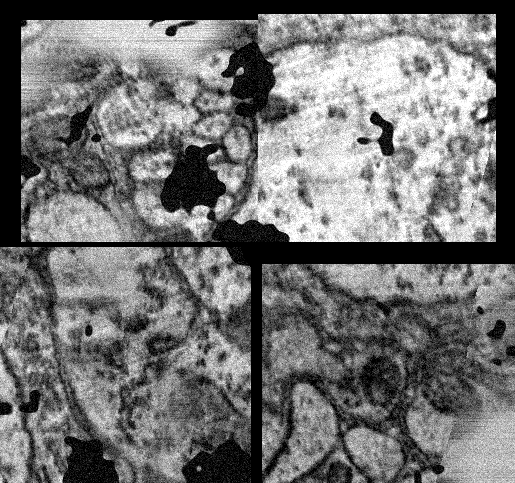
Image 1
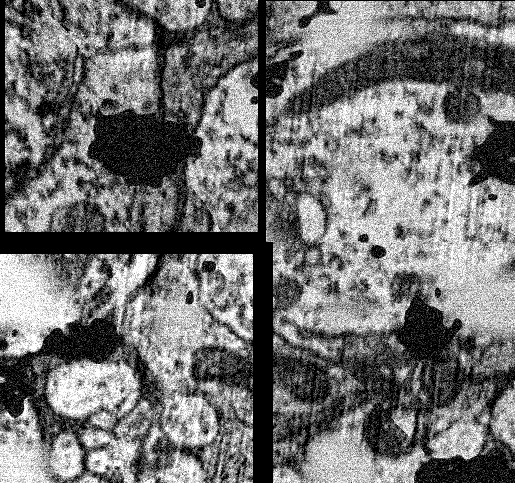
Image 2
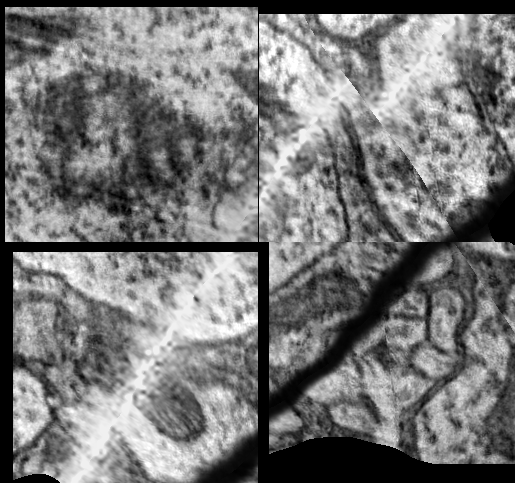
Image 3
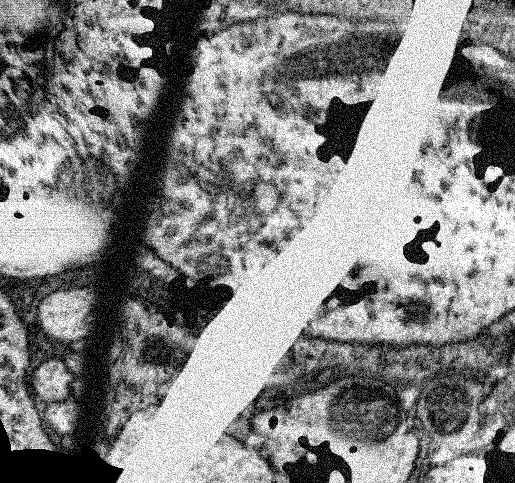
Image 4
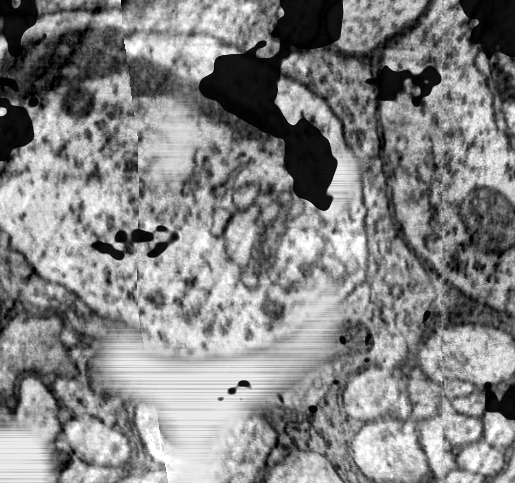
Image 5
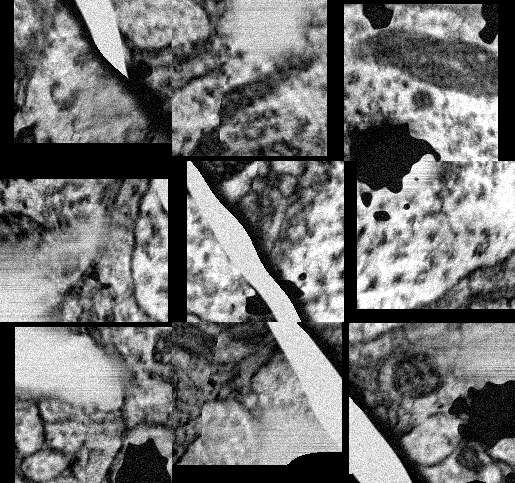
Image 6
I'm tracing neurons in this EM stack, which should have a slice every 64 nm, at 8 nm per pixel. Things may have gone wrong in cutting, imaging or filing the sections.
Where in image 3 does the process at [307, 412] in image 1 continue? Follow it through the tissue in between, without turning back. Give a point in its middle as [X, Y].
[24, 412]

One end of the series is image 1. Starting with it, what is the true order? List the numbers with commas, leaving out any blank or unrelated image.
1, 4, 2, 5, 6, 3

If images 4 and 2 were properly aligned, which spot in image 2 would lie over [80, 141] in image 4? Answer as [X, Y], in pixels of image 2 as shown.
[70, 190]

